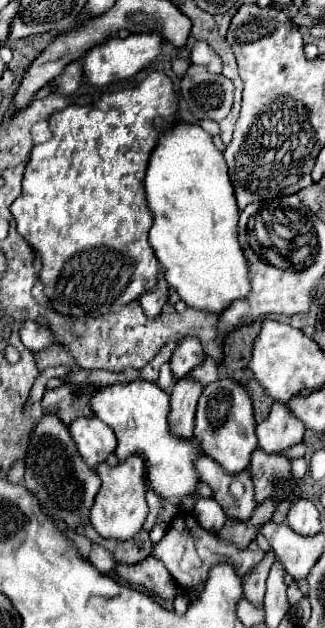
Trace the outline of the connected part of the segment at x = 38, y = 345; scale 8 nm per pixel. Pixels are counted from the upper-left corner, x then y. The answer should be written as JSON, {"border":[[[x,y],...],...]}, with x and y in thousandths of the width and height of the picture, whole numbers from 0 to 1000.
{"border":[[[77,511],[65,518],[58,533],[65,533],[65,543],[77,546],[77,553],[89,553],[95,559],[132,559],[175,546],[169,530],[138,518],[114,518],[108,511]]]}

